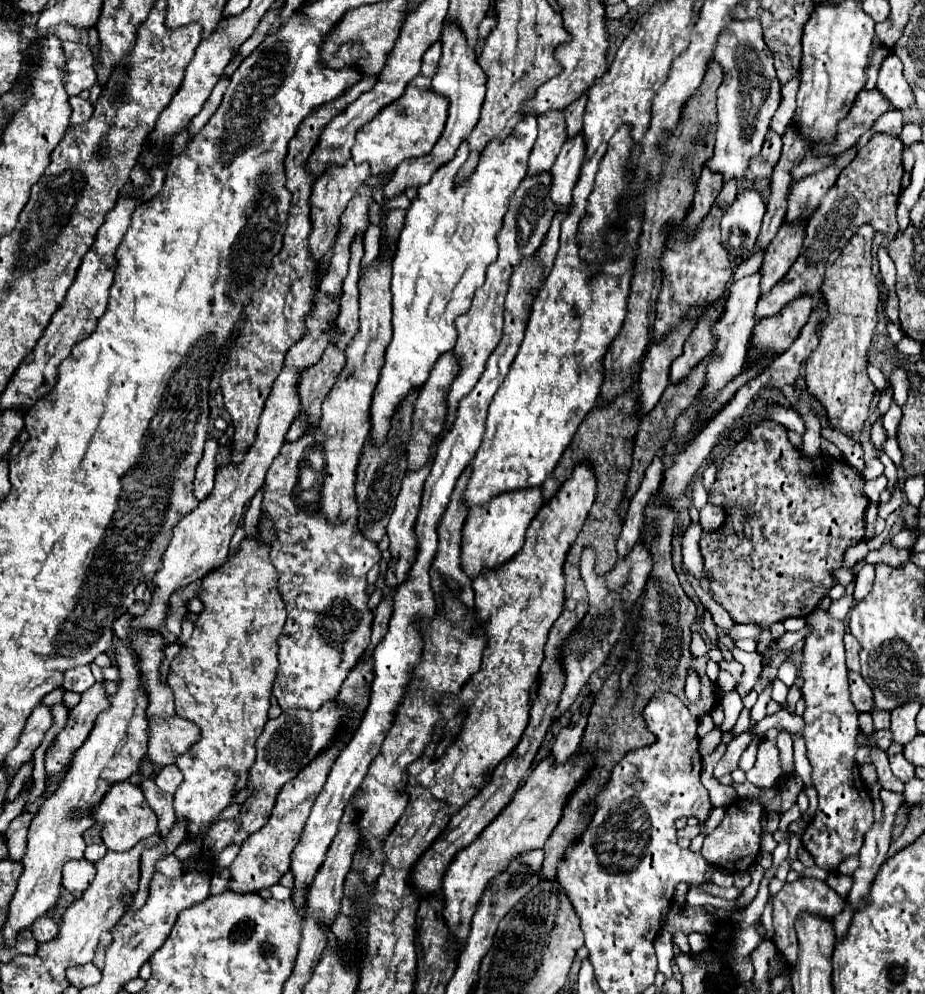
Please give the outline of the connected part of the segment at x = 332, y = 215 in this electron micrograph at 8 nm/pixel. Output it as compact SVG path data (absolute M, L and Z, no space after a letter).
M345 162L345 164L331 164L327 166L327 170L323 172L323 176L319 176L313 184L313 194L311 194L311 222L313 222L313 228L311 228L311 236L309 236L309 244L311 244L311 252L313 252L313 258L317 262L325 260L331 246L333 246L333 240L341 228L341 214L345 212L349 200L357 194L359 186L365 184L365 180L371 176L371 170L367 164L355 164L355 162Z

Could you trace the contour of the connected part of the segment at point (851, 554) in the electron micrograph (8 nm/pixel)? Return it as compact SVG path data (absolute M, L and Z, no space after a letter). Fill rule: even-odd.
M859 542L857 546L849 548L849 550L845 552L845 566L853 566L855 562L863 560L863 556L865 556L867 552L869 552L869 550L867 550L867 544L865 544L865 542Z

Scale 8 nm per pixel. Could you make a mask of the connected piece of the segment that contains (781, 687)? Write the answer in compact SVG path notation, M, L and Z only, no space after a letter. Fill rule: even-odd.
M775 680L775 684L773 684L773 690L771 690L771 698L773 700L777 700L777 704L781 702L783 704L783 710L787 710L787 686L781 682L781 680Z

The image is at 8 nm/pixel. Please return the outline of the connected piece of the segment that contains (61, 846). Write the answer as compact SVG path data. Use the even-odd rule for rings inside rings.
M119 640L115 646L115 666L119 668L119 680L117 680L117 694L109 696L109 708L103 710L97 716L97 722L89 734L89 738L83 742L83 746L75 752L73 762L69 772L65 774L63 782L59 784L59 788L43 802L43 806L37 810L37 814L31 820L29 832L27 832L27 854L23 856L23 866L25 872L19 878L19 886L17 892L9 904L9 918L3 926L3 940L7 946L11 946L11 942L15 942L17 934L31 926L39 916L43 916L51 906L55 906L59 892L61 892L61 870L63 864L69 860L77 860L83 858L83 852L87 848L85 840L83 840L83 832L87 828L91 828L95 824L93 820L93 808L103 800L105 792L109 790L111 784L115 782L125 782L131 780L133 774L139 770L139 762L143 760L143 756L147 754L147 706L149 706L149 698L147 698L147 690L143 690L143 680L141 680L141 672L139 672L139 660L135 658L135 650L131 650L131 642L129 640Z

